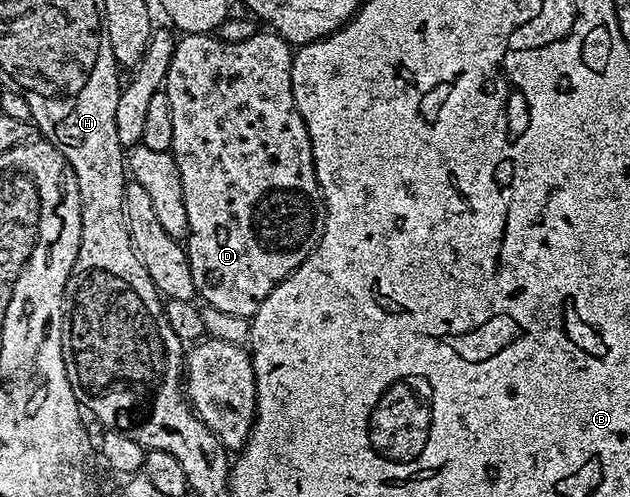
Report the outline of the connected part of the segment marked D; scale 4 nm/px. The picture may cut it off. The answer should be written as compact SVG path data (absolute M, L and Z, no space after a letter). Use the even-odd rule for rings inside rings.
M257 30L253 37L245 41L227 41L220 35L203 32L185 34L176 41L174 53L171 54L171 68L166 72L163 90L167 94L167 99L171 101L171 122L177 127L171 151L179 166L179 178L183 178L183 202L187 202L187 222L189 223L187 237L189 256L185 253L186 245L180 240L171 238L171 234L163 230L159 217L155 215L147 190L143 190L143 186L132 182L125 185L125 221L127 230L131 234L133 249L143 262L143 270L151 274L151 282L165 300L193 300L198 292L205 299L204 303L208 307L227 310L227 314L239 314L252 318L267 298L267 294L271 294L271 290L275 290L279 282L286 280L315 251L317 244L321 241L321 235L325 229L323 197L313 165L313 147L309 131L299 114L291 90L293 54L294 49L290 41L272 30Z

